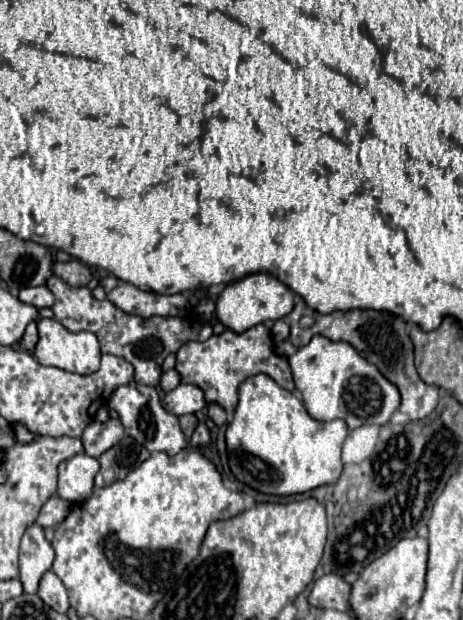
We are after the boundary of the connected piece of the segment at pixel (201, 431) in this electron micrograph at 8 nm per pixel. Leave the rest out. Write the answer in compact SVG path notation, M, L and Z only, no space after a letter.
M200 421L198 423L198 427L196 427L196 431L192 433L192 437L190 437L190 443L194 445L194 447L198 447L198 445L204 445L204 443L208 443L210 441L210 433L208 433L208 427L204 425L204 421Z

